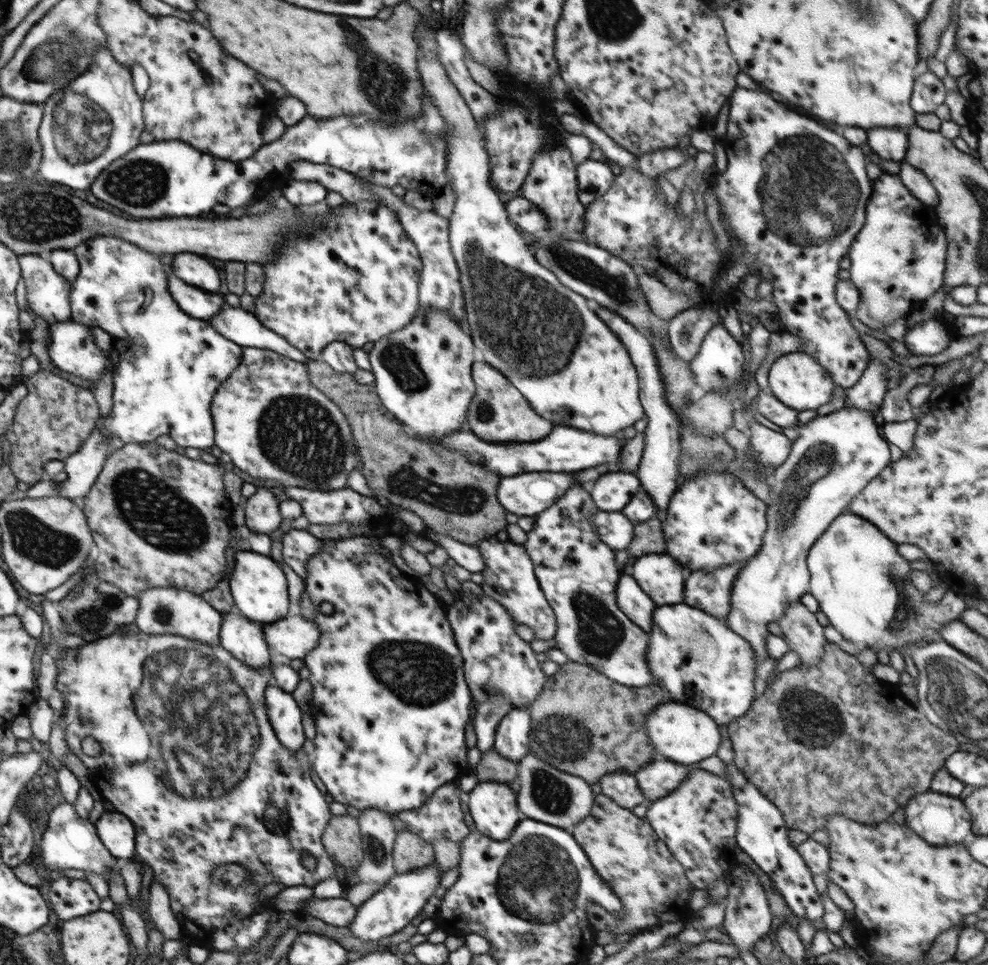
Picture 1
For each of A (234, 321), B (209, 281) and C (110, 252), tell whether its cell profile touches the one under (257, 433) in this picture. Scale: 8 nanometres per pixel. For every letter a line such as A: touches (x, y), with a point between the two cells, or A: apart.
A: touches (276, 353)
B: apart
C: touches (215, 391)

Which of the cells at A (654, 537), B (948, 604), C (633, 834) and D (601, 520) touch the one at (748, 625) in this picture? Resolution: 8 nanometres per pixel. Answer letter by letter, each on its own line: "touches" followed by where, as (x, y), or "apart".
A: apart
B: touches (811, 547)
C: apart
D: apart

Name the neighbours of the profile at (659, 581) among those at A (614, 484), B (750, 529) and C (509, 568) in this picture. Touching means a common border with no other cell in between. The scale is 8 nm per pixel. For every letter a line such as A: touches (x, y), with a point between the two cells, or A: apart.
A: apart
B: touches (677, 561)
C: apart

